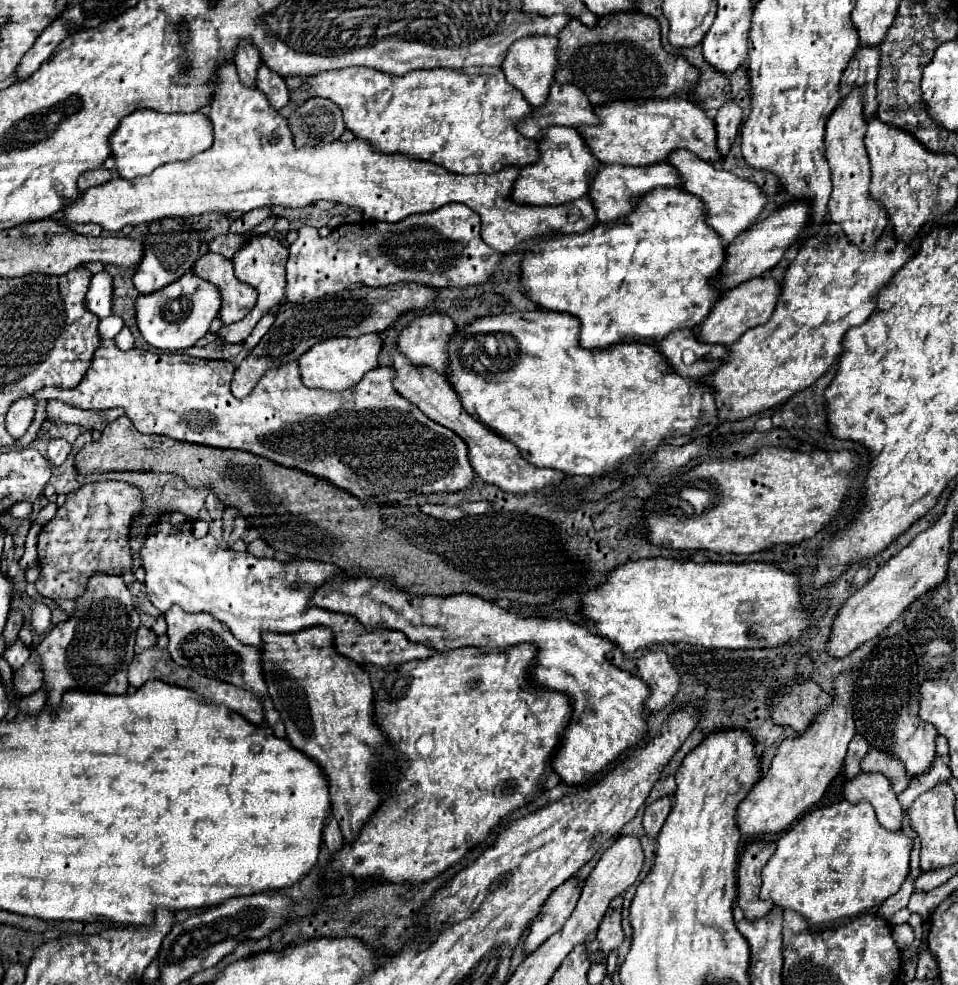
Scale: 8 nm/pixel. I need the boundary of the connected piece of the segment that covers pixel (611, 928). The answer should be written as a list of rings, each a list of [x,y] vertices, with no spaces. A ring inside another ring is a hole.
[[[616,896],[610,902],[608,914],[602,918],[598,934],[596,934],[596,940],[600,944],[600,952],[604,956],[618,950],[618,946],[624,942],[624,932],[620,926],[620,912],[622,912],[622,896]]]

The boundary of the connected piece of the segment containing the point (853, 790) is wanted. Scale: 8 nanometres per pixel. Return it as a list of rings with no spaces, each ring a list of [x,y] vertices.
[[[862,772],[854,780],[848,780],[844,786],[844,796],[850,804],[858,804],[862,800],[870,802],[876,810],[878,822],[892,832],[900,830],[902,808],[898,798],[890,786],[890,782],[882,774],[866,774]]]

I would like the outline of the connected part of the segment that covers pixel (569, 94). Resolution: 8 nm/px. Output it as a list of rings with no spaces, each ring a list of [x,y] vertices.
[[[554,82],[550,88],[548,102],[542,108],[534,108],[528,122],[520,124],[520,132],[526,138],[540,140],[546,128],[550,126],[598,126],[600,118],[594,112],[594,106],[588,102],[588,96],[572,84]]]

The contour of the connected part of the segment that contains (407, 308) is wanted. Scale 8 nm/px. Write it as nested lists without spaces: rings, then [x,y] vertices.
[[[392,284],[382,288],[348,288],[332,296],[324,296],[310,304],[282,304],[276,322],[258,342],[258,346],[248,354],[246,360],[236,368],[232,378],[232,394],[236,398],[248,396],[256,382],[264,376],[264,372],[274,370],[276,366],[298,360],[304,352],[308,352],[316,342],[328,340],[332,336],[362,336],[372,332],[388,330],[402,314],[424,310],[436,302],[436,290],[424,286],[410,286],[410,284]]]

